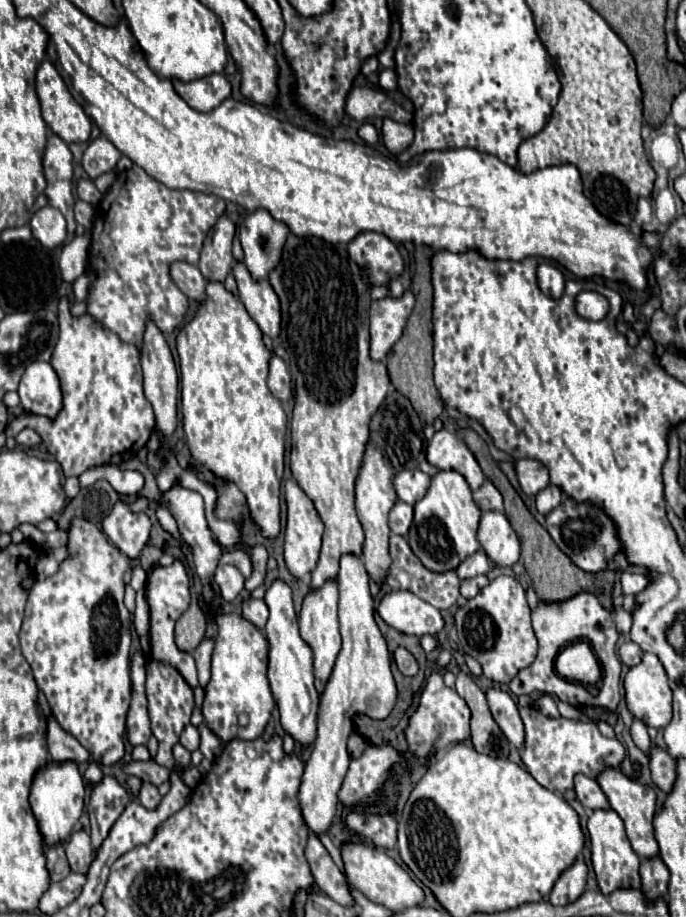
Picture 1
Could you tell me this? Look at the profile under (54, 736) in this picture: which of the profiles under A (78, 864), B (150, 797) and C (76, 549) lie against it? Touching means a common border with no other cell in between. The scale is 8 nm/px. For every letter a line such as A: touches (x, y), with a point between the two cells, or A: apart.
A: apart
B: apart
C: touches (72, 736)

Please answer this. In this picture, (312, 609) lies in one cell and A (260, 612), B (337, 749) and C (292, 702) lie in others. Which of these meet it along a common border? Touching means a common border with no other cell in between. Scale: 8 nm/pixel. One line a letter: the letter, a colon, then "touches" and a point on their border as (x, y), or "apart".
A: apart
B: touches (340, 635)
C: touches (312, 654)

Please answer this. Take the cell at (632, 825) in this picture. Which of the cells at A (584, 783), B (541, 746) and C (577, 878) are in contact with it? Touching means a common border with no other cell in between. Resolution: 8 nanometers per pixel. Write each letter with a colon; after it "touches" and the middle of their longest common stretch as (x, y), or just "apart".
A: touches (604, 793)
B: touches (605, 769)
C: apart

